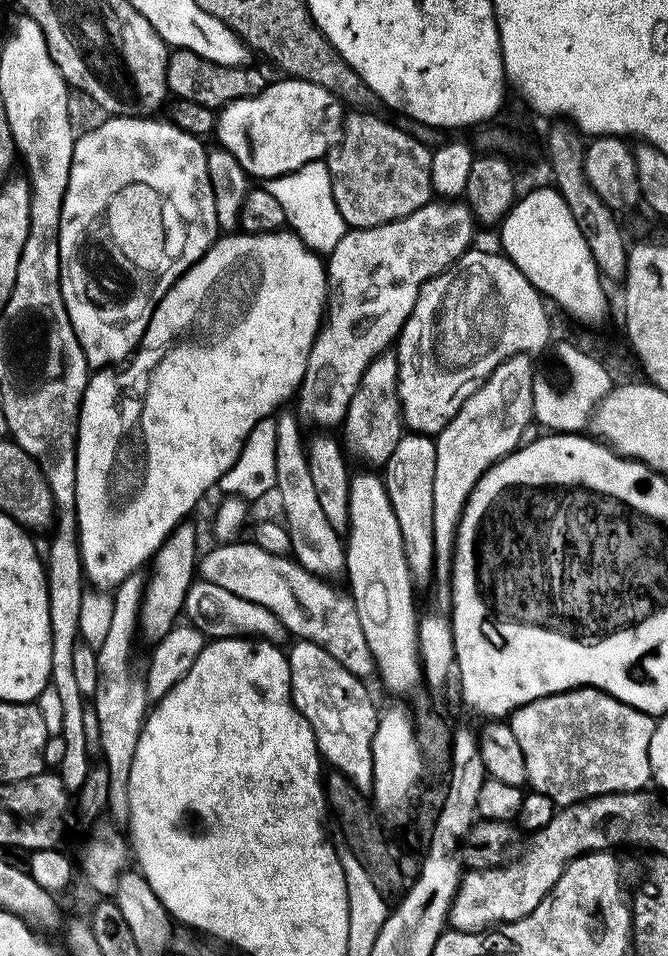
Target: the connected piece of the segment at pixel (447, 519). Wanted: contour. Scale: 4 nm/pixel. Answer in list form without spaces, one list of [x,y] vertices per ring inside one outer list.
[[[528,354],[506,358],[506,362],[498,365],[484,385],[466,398],[462,410],[458,410],[452,421],[434,437],[434,587],[431,592],[437,610],[444,614],[452,610],[452,551],[462,510],[478,478],[508,453],[516,451],[522,430],[533,423],[532,360]]]

